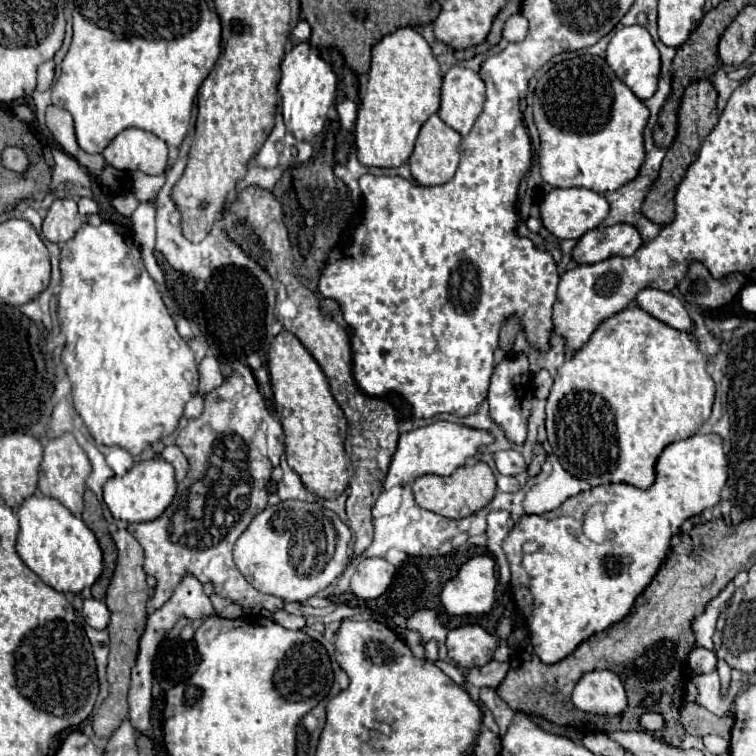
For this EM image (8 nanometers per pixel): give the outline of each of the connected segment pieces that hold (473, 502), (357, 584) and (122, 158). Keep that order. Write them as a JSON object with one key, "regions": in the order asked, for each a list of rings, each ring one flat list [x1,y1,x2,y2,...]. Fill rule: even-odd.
{"regions":[[[479,461,477,465,459,467,449,477,423,475,413,481,413,493,415,493,417,505,421,505,433,513,439,513,443,517,449,517,449,519,463,519,463,517,469,517,475,511,483,509,485,505,491,503,491,499,495,497,495,491,497,491,495,475,493,475,491,467,483,461]],[[383,557,363,559,351,577,351,591,357,599,377,599,389,587,393,575,395,567]],[[125,129,103,151,103,157,117,169,163,175,167,171,167,143,143,129]]]}

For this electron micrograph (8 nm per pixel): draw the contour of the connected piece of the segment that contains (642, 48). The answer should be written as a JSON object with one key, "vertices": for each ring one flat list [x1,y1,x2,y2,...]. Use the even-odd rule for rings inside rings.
{"vertices":[[631,25,631,27,623,27,621,31,617,31,607,47,607,63,613,67,617,77,627,87,631,87,631,91,639,99,645,101,645,99,653,97,653,93,657,91,657,79,659,79,659,71,661,71,661,55,645,27]]}

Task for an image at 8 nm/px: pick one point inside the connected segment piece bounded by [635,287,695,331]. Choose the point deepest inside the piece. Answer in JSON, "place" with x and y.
{"place":[663,306]}

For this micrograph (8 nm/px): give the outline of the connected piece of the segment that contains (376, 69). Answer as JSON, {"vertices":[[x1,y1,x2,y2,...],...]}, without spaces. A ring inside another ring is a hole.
{"vertices":[[411,27,385,35,371,51,367,95,355,125,357,157,367,167,399,167,413,153,421,125,439,109,441,69,429,43]]}

